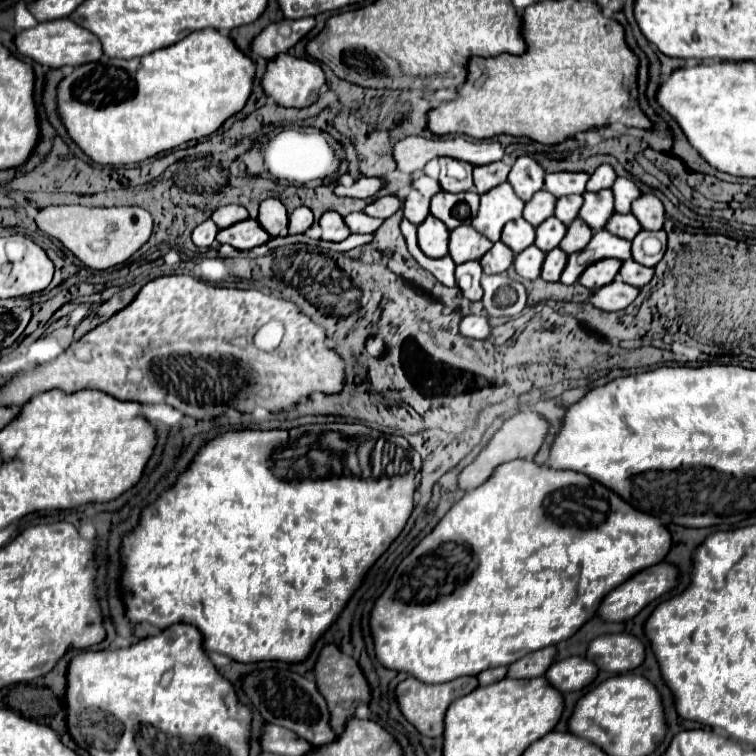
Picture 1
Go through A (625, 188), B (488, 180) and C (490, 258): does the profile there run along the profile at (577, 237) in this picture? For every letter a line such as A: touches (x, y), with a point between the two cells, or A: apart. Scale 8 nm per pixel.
A: apart
B: apart
C: apart

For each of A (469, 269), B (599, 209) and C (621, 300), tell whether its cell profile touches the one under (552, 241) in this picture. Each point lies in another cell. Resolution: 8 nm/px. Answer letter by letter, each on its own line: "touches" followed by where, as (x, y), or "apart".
A: apart
B: apart
C: apart

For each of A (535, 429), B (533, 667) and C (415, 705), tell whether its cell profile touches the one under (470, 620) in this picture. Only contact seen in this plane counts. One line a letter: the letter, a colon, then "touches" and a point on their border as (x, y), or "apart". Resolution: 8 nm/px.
A: touches (494, 468)
B: touches (530, 652)
C: touches (442, 682)

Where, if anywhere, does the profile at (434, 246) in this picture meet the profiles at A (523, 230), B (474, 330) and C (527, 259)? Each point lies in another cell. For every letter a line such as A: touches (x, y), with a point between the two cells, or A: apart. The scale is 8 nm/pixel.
A: apart
B: apart
C: apart

